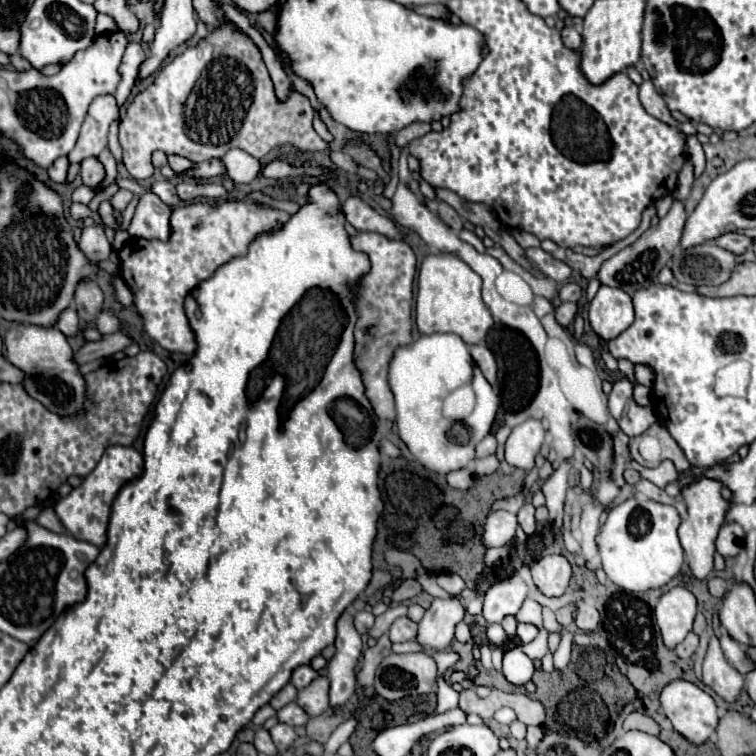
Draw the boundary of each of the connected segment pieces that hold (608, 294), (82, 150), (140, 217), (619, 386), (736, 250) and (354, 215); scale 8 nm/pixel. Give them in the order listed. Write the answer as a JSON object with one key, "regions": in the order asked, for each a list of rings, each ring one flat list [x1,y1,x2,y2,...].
{"regions":[[[602,285,590,303,588,321,600,339,612,341,634,321,630,295,622,289,610,289]],[[114,95,96,97,84,119,76,147,68,153,70,163,80,163,86,157,98,157,108,147,108,129,120,117]],[[144,193,140,197,136,213,134,213,132,221,130,221,128,233,132,237,168,241,170,235,172,235,170,215,172,215,172,209,166,203,162,203,152,193]],[[620,379,612,385,612,393,608,395,608,399,612,399,608,403,610,415,618,421,620,429,628,437,642,435,652,423,658,421,652,407,640,407,632,399,632,385,626,379]],[[724,233,720,239,718,239,718,245,726,251,732,251,734,255,742,255,746,253,750,247,752,247,752,237,746,237,742,233]],[[358,197,344,201,340,205,340,211,346,217,346,221,358,231,376,231,390,239,402,239,396,225,392,223,392,219,378,215,374,209,370,209,366,203,362,203]]]}

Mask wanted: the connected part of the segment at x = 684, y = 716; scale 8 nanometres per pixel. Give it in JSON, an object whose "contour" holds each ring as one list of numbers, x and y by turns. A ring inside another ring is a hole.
{"contour":[[672,681,660,695,662,709,674,729,692,745,702,745,718,727,714,699,688,681]]}

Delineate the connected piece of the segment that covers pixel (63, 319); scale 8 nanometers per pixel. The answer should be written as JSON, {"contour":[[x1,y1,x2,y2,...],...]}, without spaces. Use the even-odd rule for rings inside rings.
{"contour":[[66,309,66,311,60,315,60,319,58,319,56,327,58,327,66,337,76,337,76,335,80,333,78,313,76,313,74,309]]}

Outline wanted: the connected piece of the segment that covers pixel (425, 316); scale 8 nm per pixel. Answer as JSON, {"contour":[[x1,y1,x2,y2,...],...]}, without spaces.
{"contour":[[428,255,418,271,416,293,416,327,422,335,428,333,454,333,462,337,466,345,480,343,492,327,492,315,486,309,482,297,482,279,456,255]]}

